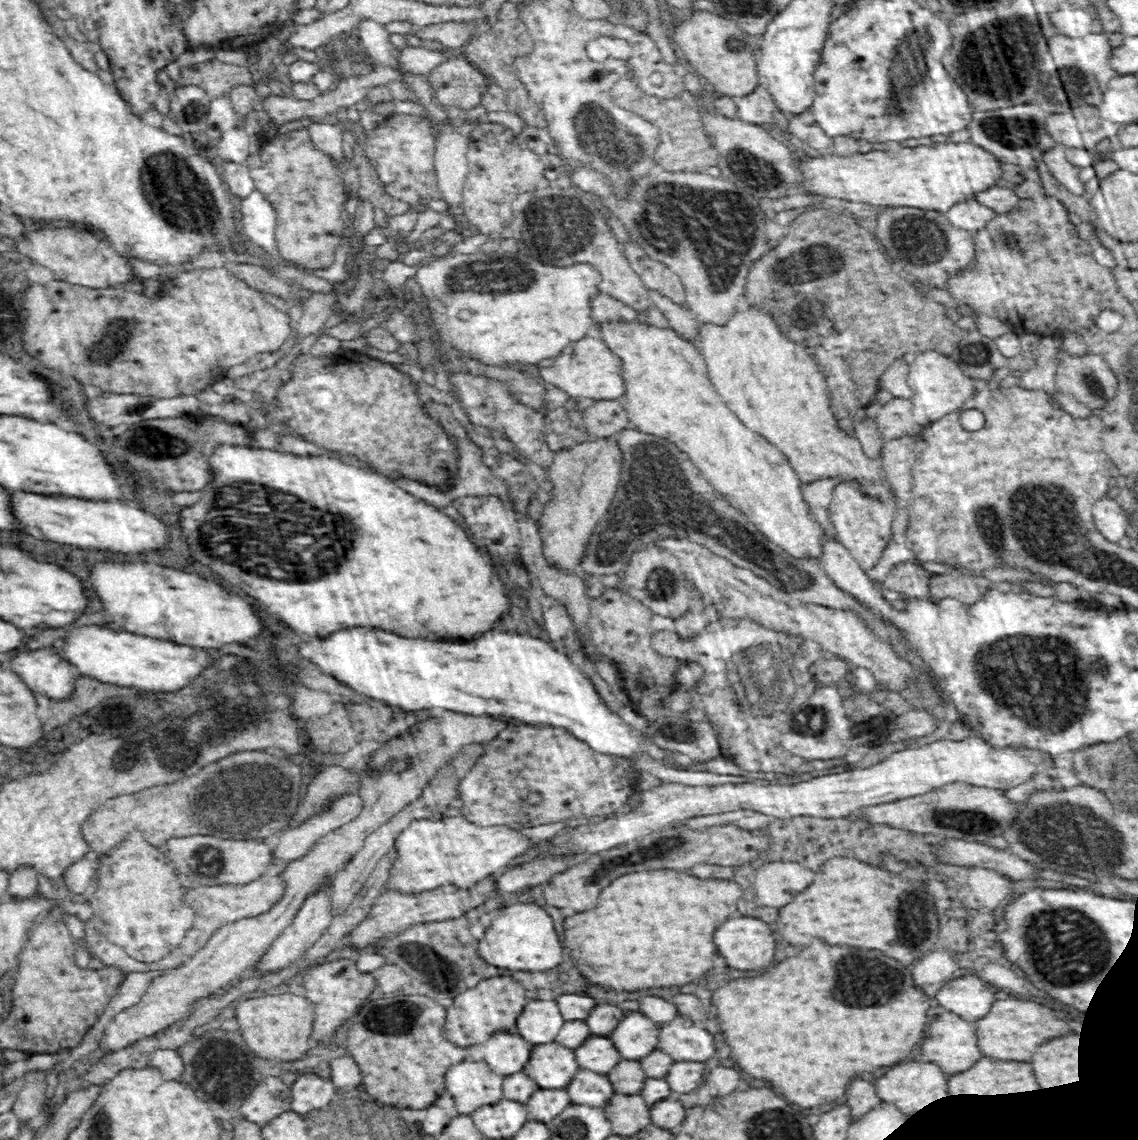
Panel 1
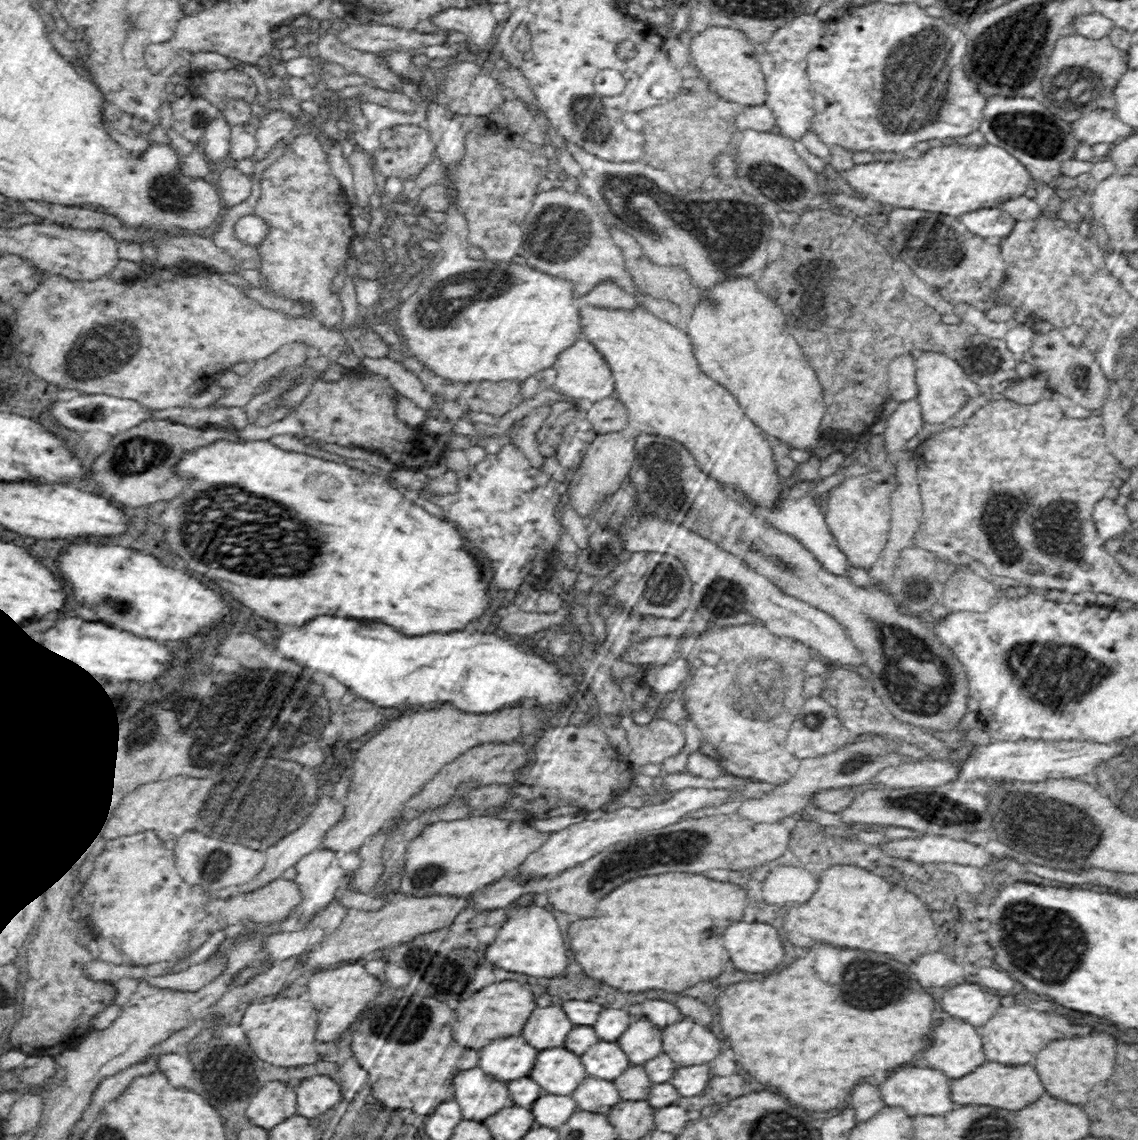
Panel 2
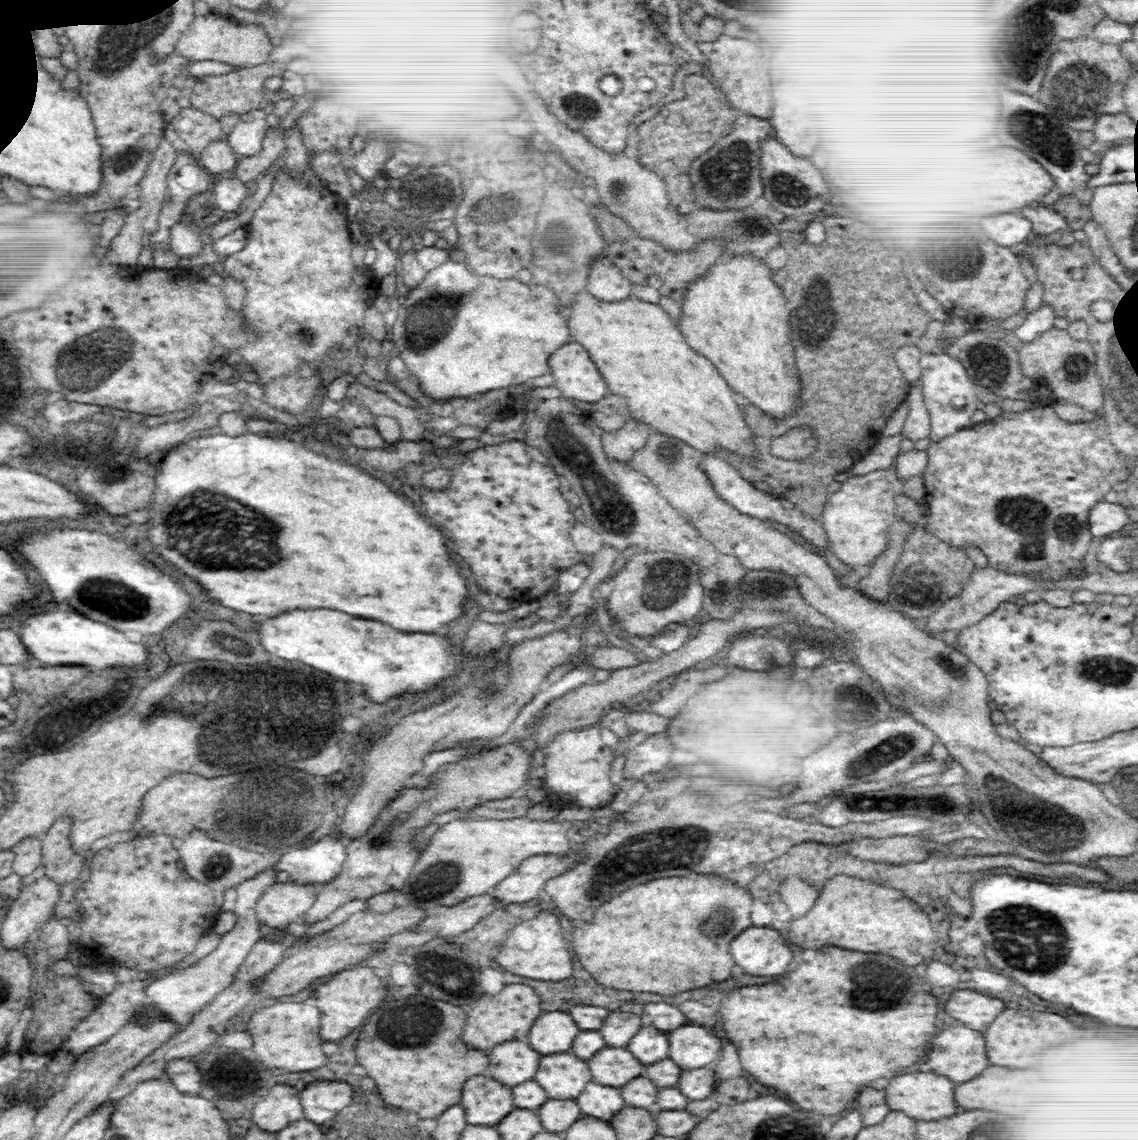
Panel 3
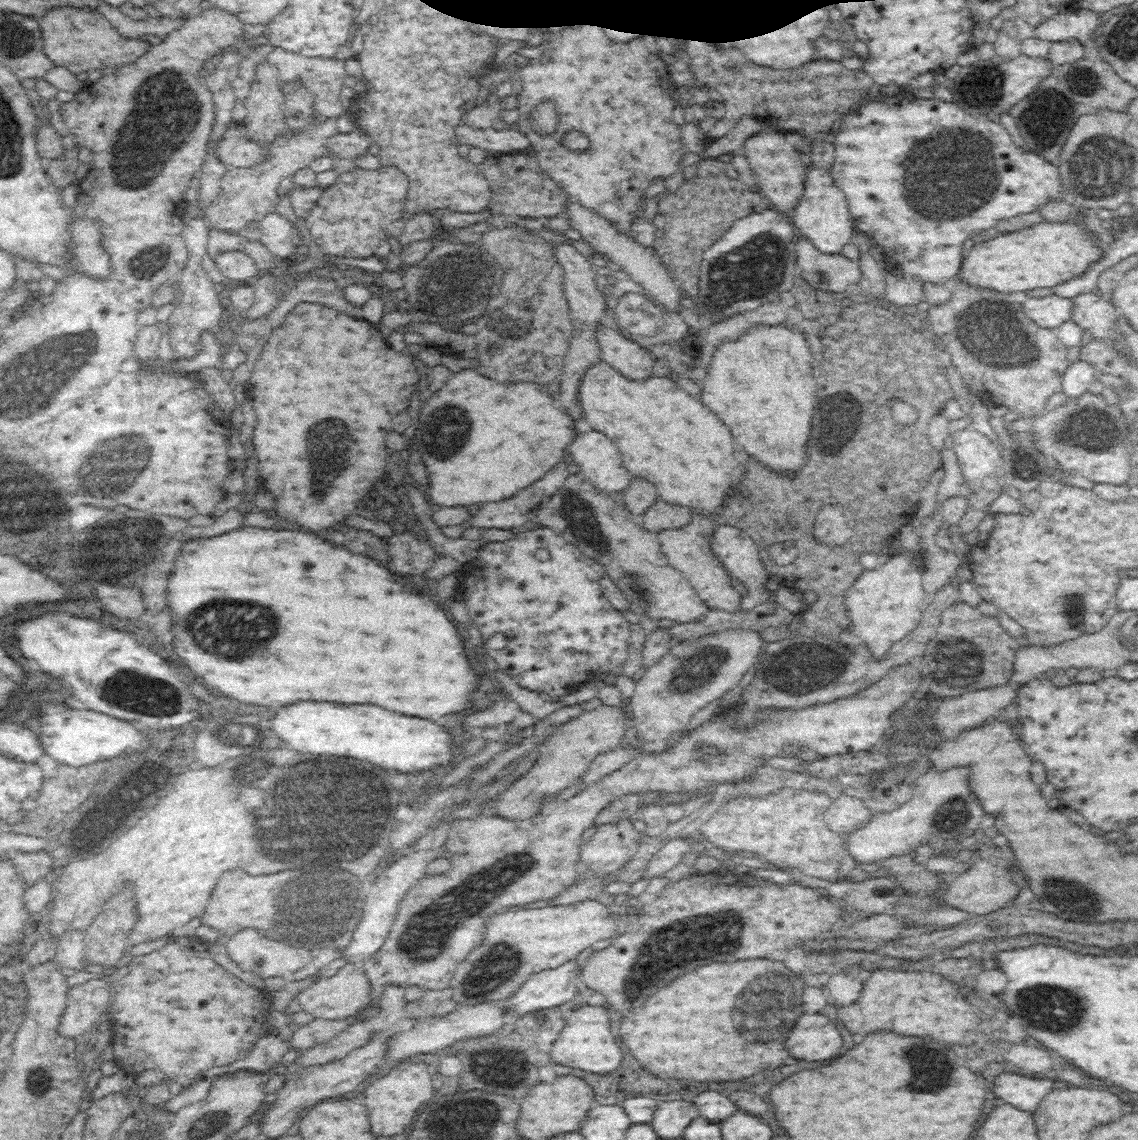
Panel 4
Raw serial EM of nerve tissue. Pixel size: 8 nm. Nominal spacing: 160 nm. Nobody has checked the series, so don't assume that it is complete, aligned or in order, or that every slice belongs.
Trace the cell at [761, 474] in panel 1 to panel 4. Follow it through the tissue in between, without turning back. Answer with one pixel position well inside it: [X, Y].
[664, 434]

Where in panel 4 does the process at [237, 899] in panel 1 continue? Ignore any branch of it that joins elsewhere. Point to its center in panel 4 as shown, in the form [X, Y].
[348, 993]

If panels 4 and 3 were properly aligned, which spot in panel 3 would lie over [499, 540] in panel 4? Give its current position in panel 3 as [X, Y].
[470, 449]

